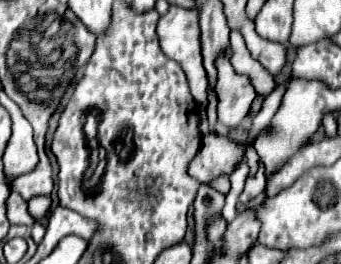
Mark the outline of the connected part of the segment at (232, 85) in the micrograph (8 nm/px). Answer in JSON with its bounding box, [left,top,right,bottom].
[215,53,257,125]

